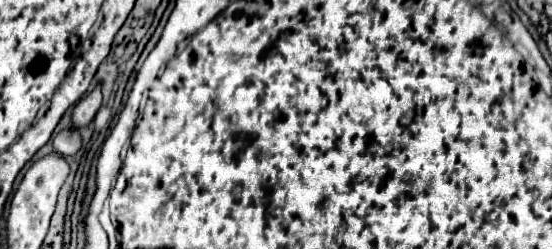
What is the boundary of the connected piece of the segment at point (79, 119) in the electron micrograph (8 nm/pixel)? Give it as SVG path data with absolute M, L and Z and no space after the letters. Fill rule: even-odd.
M95 88L87 96L83 96L81 102L77 102L77 106L73 108L73 126L75 128L87 126L95 118L99 108L101 108L101 90Z

